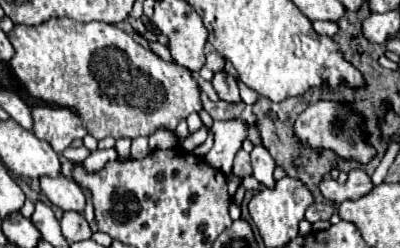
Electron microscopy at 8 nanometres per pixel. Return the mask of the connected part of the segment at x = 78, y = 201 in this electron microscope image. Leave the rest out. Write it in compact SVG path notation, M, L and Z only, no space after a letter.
M64 175L42 177L40 187L42 187L44 195L62 211L82 213L86 207L86 197L84 197L82 189L74 181L68 181Z

